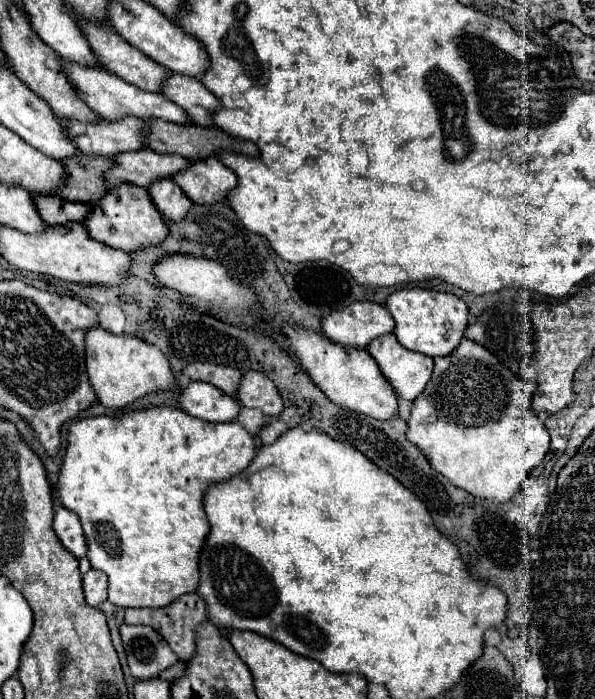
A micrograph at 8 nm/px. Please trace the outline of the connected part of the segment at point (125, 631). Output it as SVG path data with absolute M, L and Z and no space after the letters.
M122 624L120 636L128 656L130 672L136 680L156 678L162 670L178 660L178 656L170 650L160 632L150 626Z

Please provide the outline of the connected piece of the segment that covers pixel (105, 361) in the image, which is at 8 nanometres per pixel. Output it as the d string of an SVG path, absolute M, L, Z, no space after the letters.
M90 328L84 336L86 344L86 372L90 378L90 386L94 388L98 402L106 408L124 408L136 398L156 392L168 390L174 384L174 376L168 360L162 352L130 334L110 334L102 328Z

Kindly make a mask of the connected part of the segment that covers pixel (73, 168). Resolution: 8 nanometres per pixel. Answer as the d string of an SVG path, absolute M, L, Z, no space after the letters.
M84 156L82 160L64 162L70 176L70 184L64 188L60 196L72 202L96 204L96 200L102 200L104 192L108 192L108 182L102 174L106 174L112 168L112 164L114 160L102 156Z

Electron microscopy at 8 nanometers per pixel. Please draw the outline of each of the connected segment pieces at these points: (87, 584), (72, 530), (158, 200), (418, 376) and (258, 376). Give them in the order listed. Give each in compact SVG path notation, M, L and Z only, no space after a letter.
M88 570L82 578L82 586L84 586L84 598L90 606L100 606L106 600L106 584L108 578L104 572L100 570Z
M56 508L54 514L54 524L52 524L58 540L62 546L74 556L74 558L84 558L86 556L86 540L82 534L80 520L66 508Z
M160 180L148 188L154 204L168 220L186 220L186 214L192 212L194 202L182 192L182 188L176 188L176 182L172 180Z
M394 334L372 340L366 348L378 362L382 374L392 384L396 394L404 400L414 400L432 376L432 358L406 350Z
M246 372L240 382L240 402L246 408L260 408L266 416L280 416L284 410L282 396L264 372Z

